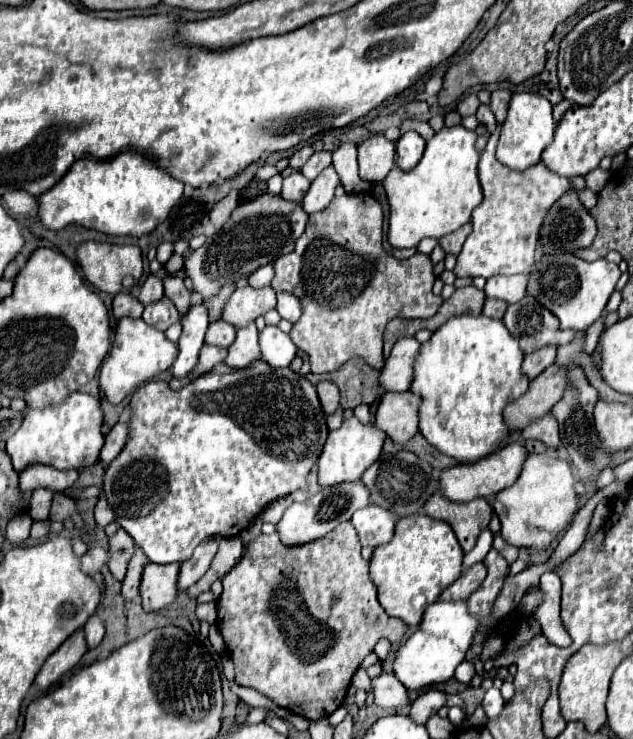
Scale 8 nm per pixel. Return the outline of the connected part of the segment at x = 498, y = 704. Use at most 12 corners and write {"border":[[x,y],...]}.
{"border":[[498,688],[486,692],[482,706],[490,720],[498,718],[504,706]]}

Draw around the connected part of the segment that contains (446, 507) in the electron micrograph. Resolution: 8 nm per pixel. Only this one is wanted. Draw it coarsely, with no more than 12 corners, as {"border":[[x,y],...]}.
{"border":[[440,494],[424,510],[452,526],[464,552],[488,528],[492,506],[484,498],[458,504]]}

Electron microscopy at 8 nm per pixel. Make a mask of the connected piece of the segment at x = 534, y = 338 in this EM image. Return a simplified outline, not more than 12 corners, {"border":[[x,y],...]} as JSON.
{"border":[[534,296],[510,304],[504,324],[524,354],[576,336]]}

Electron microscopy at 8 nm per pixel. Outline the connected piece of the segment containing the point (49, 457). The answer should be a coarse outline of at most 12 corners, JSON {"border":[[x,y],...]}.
{"border":[[100,400],[30,408],[6,442],[14,470],[96,464]]}

